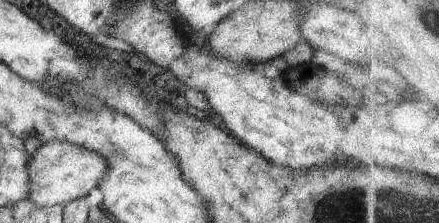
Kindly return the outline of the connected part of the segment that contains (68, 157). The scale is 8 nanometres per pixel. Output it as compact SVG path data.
M49 141L30 154L28 159L28 175L30 175L30 191L28 201L36 207L52 207L64 205L71 200L84 198L94 187L98 188L100 179L108 173L108 161L90 151L86 147L76 147L65 141Z

